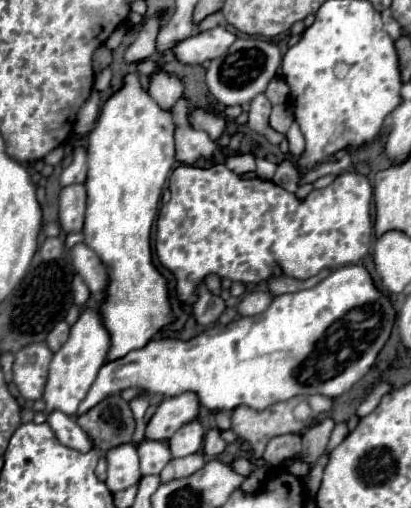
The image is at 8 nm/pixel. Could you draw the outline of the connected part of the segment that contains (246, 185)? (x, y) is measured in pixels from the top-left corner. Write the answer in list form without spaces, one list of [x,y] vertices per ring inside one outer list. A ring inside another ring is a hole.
[[[224,164],[210,168],[178,166],[170,178],[172,198],[160,208],[156,224],[156,254],[178,280],[178,298],[190,306],[196,300],[196,286],[208,274],[230,278],[238,282],[264,282],[270,278],[274,264],[292,278],[310,278],[324,268],[340,268],[362,260],[370,250],[372,240],[372,186],[366,176],[358,172],[340,174],[330,186],[312,190],[304,202],[294,194],[276,186],[274,182],[256,176],[238,176]]]

